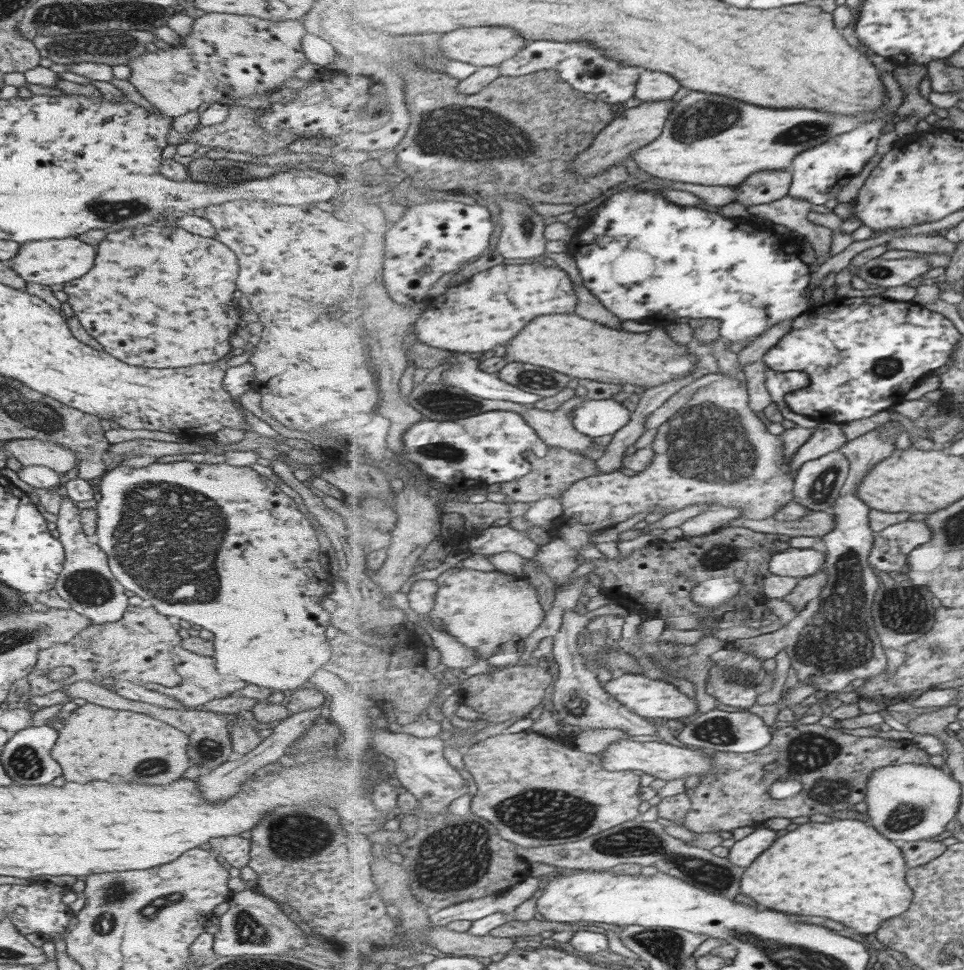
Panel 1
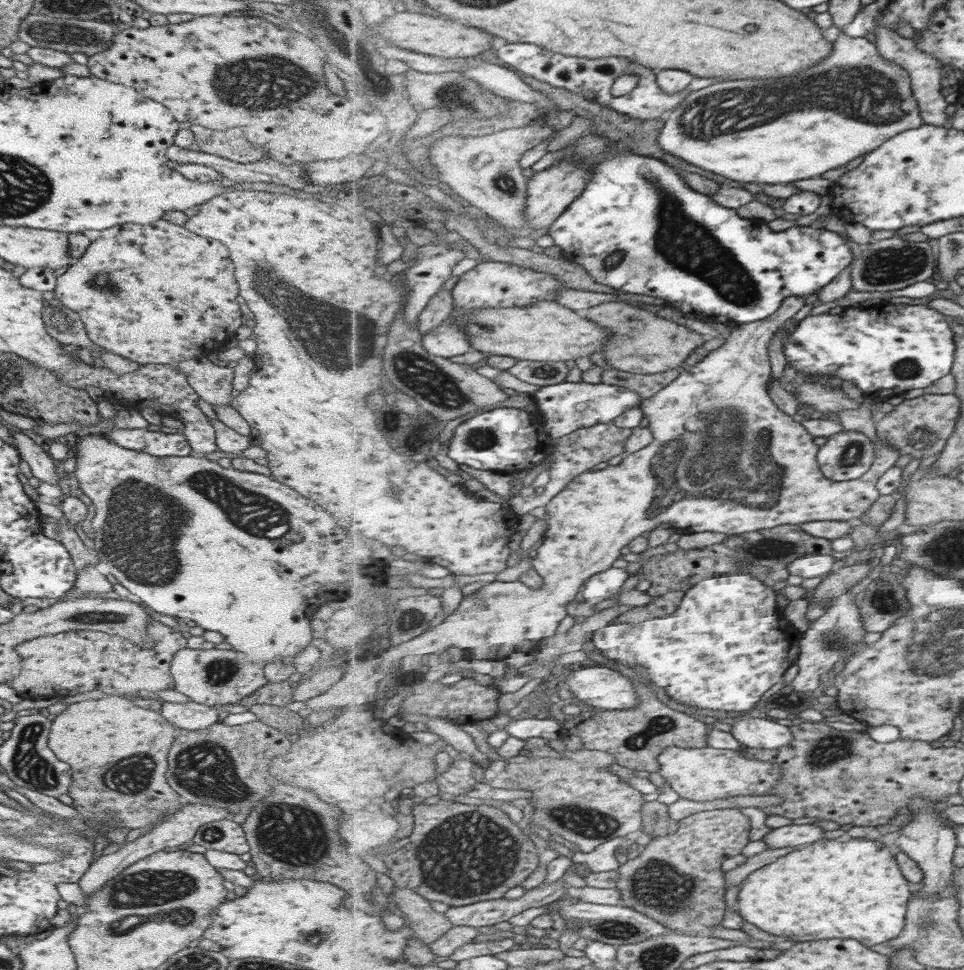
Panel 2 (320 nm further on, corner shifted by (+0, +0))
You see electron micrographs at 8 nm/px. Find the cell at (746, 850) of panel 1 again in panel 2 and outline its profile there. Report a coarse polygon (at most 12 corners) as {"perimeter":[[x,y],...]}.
{"perimeter":[[790,824],[767,832],[769,848],[811,845],[825,839],[825,830]]}

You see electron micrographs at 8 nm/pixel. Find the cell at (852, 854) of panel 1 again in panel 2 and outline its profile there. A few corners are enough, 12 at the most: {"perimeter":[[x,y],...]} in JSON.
{"perimeter":[[874,836],[750,874],[738,913],[775,936],[873,947],[912,884]]}

